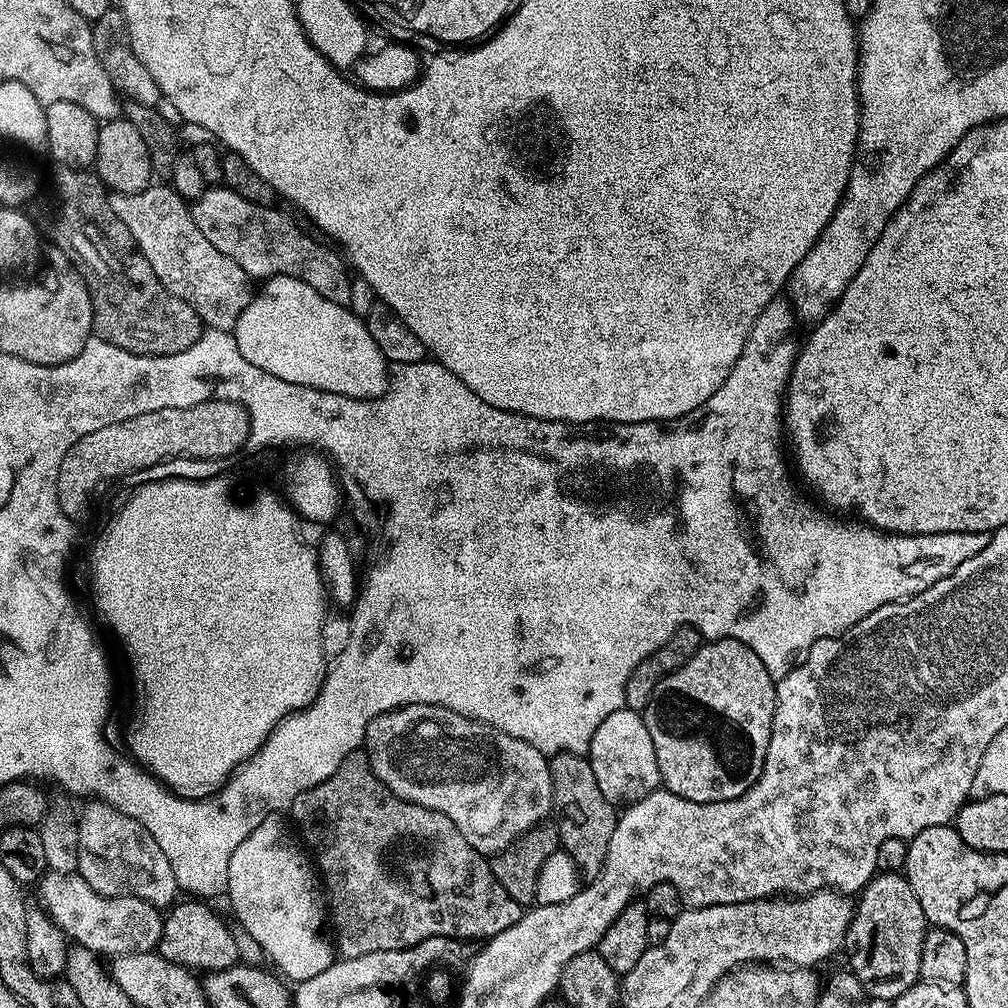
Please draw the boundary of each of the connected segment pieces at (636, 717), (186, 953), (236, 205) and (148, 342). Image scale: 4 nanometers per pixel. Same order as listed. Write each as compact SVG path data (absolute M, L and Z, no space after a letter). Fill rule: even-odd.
M623 708L607 715L594 732L586 756L603 797L613 804L629 804L646 797L661 785L657 755L645 717L635 709Z
M173 903L163 917L164 929L160 935L158 955L166 958L172 964L180 964L189 970L201 968L201 973L204 974L220 972L223 968L233 967L237 963L236 940L232 937L231 930L204 905L207 903L180 903Z
M223 186L209 187L191 205L190 211L198 230L226 258L238 262L250 278L271 278L289 276L306 282L322 298L335 304L350 305L352 280L344 273L342 265L332 252L327 252L316 240L303 236L292 229L292 220L279 212L279 207L263 208L254 202L246 202L237 192Z
M57 167L55 171L56 173L52 176L52 189L49 190L48 197L44 200L44 217L38 220L38 224L41 229L48 228L47 239L67 256L69 264L71 264L82 277L88 290L88 297L92 299L92 332L95 333L99 339L109 340L114 346L118 346L122 350L133 352L139 356L169 356L170 354L178 354L182 350L194 346L194 342L198 342L198 338L202 334L202 321L200 316L182 298L178 298L174 294L170 294L166 291L159 278L152 273L152 267L148 265L146 258L142 253L136 251L132 243L132 235L128 233L126 226L122 226L122 222L112 213L112 209L108 207L110 192L109 189L104 187L100 177L96 175L95 171L81 170L78 168Z

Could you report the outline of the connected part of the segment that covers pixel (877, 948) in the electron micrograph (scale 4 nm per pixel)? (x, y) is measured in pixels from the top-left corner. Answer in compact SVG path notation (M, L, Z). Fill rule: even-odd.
M880 872L861 888L854 904L852 920L848 924L848 932L844 935L843 951L848 951L847 967L858 978L862 990L873 1001L897 1000L910 986L920 980L920 963L922 962L922 942L924 933L930 925L924 916L922 902L918 902L918 894L910 886L908 877L900 872Z

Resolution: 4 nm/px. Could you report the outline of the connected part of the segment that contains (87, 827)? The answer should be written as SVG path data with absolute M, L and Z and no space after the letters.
M93 799L85 804L88 805L81 810L80 820L78 816L78 841L82 849L77 854L78 875L95 892L103 896L133 896L146 901L157 910L167 909L177 899L178 889L176 875L172 872L172 867L162 854L162 850L152 841L151 836L144 831L144 827L138 821L130 819L102 800Z

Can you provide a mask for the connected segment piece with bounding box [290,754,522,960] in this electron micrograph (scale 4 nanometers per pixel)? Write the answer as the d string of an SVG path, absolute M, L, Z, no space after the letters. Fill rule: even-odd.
M353 754L338 766L338 770L326 782L298 794L292 799L290 813L292 820L300 824L300 832L304 835L304 844L313 852L315 867L322 877L323 887L326 889L326 900L330 905L330 924L336 927L336 940L334 936L334 948L343 959L358 958L362 954L374 954L382 950L402 950L422 942L426 938L435 936L447 936L457 938L461 936L464 940L480 940L487 942L493 936L497 936L502 930L514 926L521 918L521 901L510 898L506 890L492 876L492 867L487 859L483 860L481 853L462 838L460 831L446 818L446 814L435 812L429 808L423 808L420 804L412 804L408 800L401 800L399 796L392 795L387 788L381 784L379 778L372 773L371 767L363 755Z

